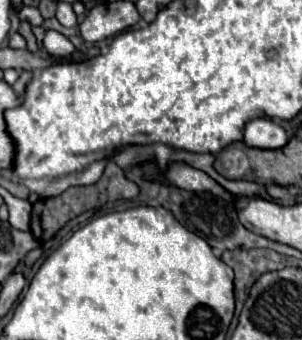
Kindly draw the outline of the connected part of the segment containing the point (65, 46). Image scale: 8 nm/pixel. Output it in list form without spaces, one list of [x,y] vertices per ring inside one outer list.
[[[48,29],[46,35],[44,35],[44,41],[42,41],[44,49],[54,55],[54,57],[68,57],[72,51],[74,51],[74,45],[58,31],[54,29]]]

